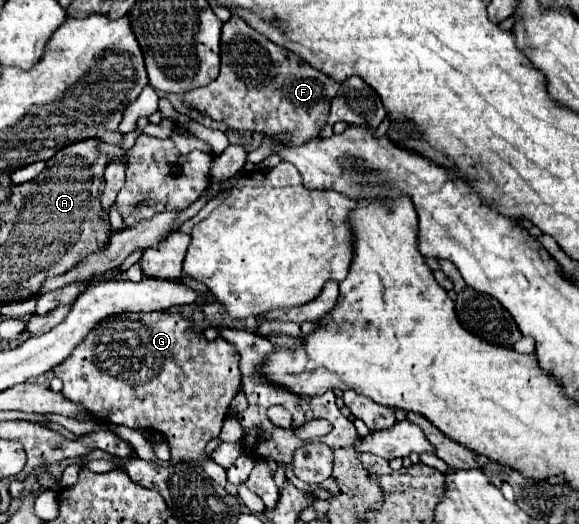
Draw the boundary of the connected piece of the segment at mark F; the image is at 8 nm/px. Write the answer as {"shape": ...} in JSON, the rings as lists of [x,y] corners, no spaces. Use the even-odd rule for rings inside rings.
{"shape":[[[231,16],[221,34],[221,74],[207,86],[183,96],[183,104],[235,130],[263,132],[267,136],[299,146],[317,138],[329,118],[329,106],[339,82],[309,66],[303,58],[273,44],[249,28],[241,18]]]}

